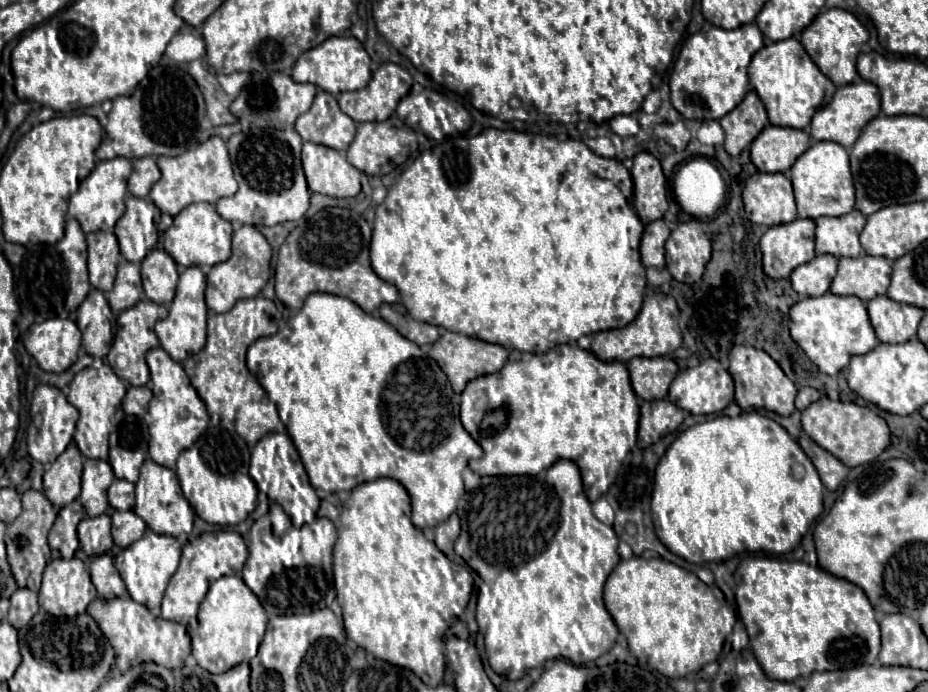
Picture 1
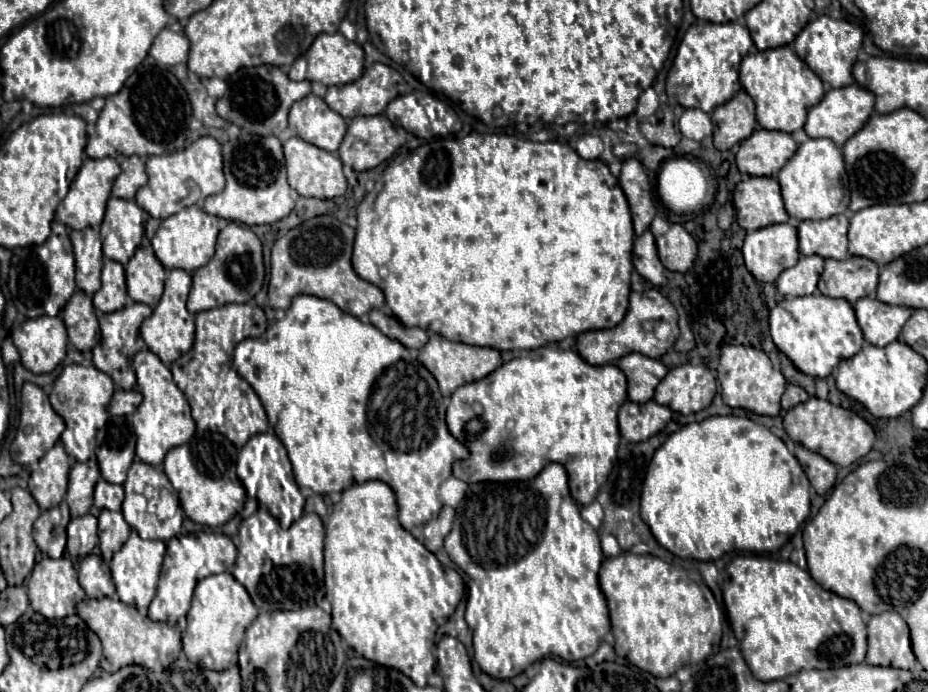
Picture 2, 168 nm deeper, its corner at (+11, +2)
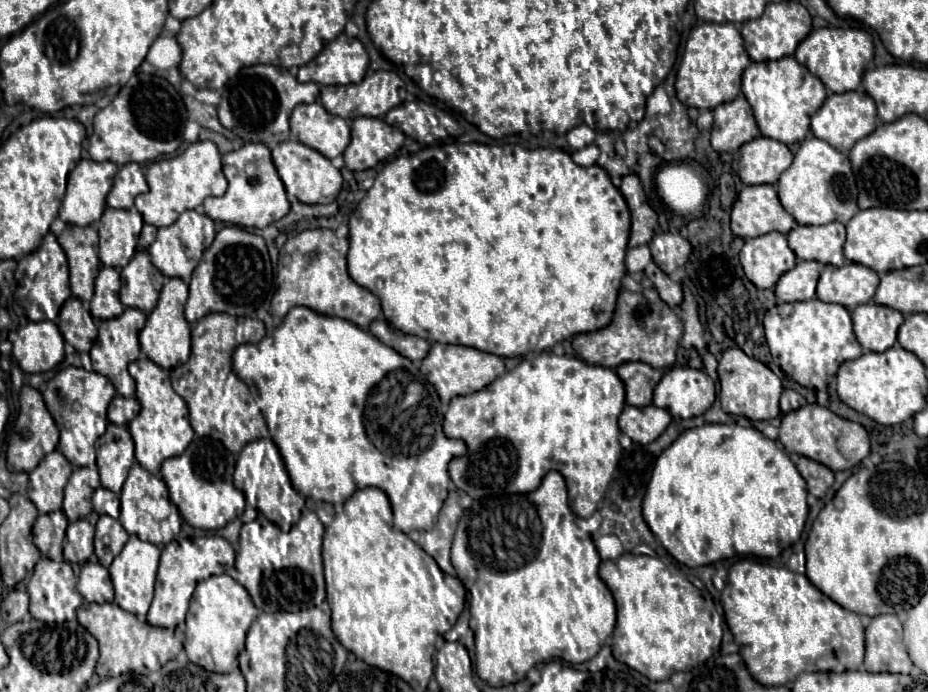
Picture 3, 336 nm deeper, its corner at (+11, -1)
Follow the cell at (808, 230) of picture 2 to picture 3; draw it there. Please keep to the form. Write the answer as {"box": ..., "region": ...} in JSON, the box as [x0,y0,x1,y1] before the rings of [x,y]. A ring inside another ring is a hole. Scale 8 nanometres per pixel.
{"box":[787,222,845,266],"region":[[[829,222],[823,226],[795,226],[787,234],[787,240],[799,260],[815,260],[833,266],[845,264],[845,226],[841,222]]]}

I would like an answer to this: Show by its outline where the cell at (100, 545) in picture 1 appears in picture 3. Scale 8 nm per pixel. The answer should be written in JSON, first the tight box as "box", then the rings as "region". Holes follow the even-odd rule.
{"box":[63,520,95,564],"region":[[[87,520],[69,524],[63,541],[63,557],[69,564],[85,564],[93,554],[95,528]]]}

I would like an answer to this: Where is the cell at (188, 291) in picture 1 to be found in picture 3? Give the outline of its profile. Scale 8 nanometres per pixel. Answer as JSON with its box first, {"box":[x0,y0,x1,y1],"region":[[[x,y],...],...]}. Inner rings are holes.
{"box":[139,278,191,370],"region":[[[169,278],[169,282],[165,282],[161,290],[155,310],[147,316],[147,324],[139,334],[141,350],[147,354],[149,360],[153,360],[157,366],[165,370],[171,370],[177,364],[187,362],[191,354],[191,326],[183,316],[183,306],[187,302],[187,296],[189,296],[187,284],[179,278]]]}

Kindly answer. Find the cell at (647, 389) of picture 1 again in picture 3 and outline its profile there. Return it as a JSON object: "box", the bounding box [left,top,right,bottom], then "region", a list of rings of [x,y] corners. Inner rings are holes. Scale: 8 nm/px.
{"box":[617,362,661,406],"region":[[[625,362],[617,366],[617,376],[625,384],[625,400],[629,406],[649,406],[653,388],[661,380],[661,372],[645,362]]]}

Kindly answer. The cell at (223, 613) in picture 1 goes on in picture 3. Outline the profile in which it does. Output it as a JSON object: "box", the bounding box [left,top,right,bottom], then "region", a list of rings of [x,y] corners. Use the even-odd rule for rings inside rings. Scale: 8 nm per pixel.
{"box":[185,568,259,674],"region":[[[236,568],[227,570],[227,574],[219,574],[197,584],[185,619],[185,652],[189,660],[209,672],[219,674],[231,672],[237,666],[237,656],[245,648],[245,634],[259,614],[253,600],[249,598],[249,592],[233,580],[238,576]]]}

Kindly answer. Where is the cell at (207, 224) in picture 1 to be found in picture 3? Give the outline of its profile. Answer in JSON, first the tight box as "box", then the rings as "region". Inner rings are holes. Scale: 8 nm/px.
{"box":[149,210,217,282],"region":[[[187,210],[171,226],[159,228],[155,242],[149,246],[151,262],[161,270],[163,276],[175,276],[175,278],[189,282],[195,266],[201,260],[201,254],[211,246],[215,234],[217,234],[215,222],[209,216],[205,216],[197,210]]]}

